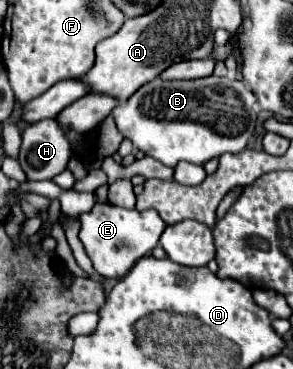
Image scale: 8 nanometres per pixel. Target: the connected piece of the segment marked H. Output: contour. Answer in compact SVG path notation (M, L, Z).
M57 119L31 123L23 131L19 149L19 163L29 181L53 179L67 169L71 159L71 145Z

